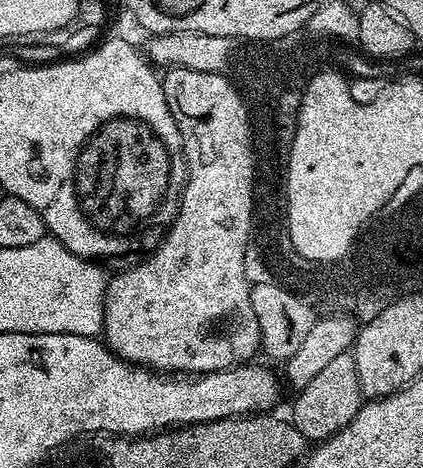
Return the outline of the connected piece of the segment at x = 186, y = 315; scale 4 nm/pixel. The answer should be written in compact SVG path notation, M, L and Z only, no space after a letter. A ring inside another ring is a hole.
M170 67L162 77L162 90L166 96L168 107L176 119L178 129L182 132L182 150L186 153L186 186L182 188L182 197L178 200L178 214L176 219L166 230L165 237L153 246L147 261L118 273L109 278L106 287L106 302L104 303L104 319L102 333L108 348L116 356L131 365L141 365L142 368L157 371L163 375L201 375L203 373L219 373L221 369L233 369L236 365L244 365L255 360L254 352L259 352L262 336L260 327L254 322L250 302L246 293L246 282L242 276L242 251L246 242L247 225L249 225L250 182L255 170L255 146L252 144L250 115L247 102L234 90L232 82L222 73L208 71L192 71L181 67Z

